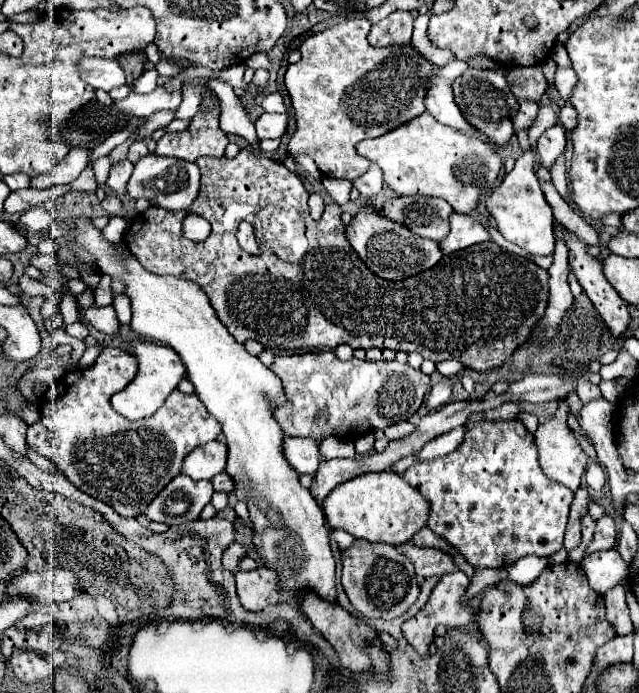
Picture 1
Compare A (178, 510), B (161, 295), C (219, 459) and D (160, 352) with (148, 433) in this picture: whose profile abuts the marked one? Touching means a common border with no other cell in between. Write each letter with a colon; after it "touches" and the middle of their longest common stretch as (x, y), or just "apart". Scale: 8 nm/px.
A: touches (158, 493)
B: touches (208, 411)
C: touches (192, 450)
D: touches (140, 418)

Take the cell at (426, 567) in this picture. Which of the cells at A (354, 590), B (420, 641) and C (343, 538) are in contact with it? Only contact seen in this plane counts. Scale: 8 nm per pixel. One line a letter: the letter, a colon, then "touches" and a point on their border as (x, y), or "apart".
A: touches (409, 560)
B: touches (448, 572)
C: apart

